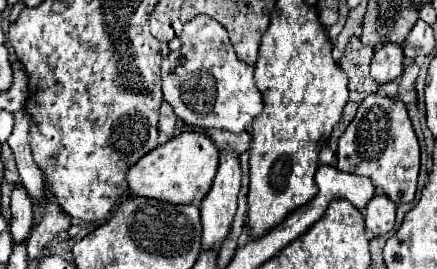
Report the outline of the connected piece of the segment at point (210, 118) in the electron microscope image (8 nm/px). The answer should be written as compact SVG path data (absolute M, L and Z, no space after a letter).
M195 16L183 26L181 32L181 50L169 52L169 56L161 62L161 80L163 80L163 98L173 106L173 112L177 118L181 118L189 126L199 126L199 128L223 128L229 132L243 132L247 130L253 120L261 114L263 102L261 94L255 86L253 80L253 66L245 64L243 60L237 58L227 30L215 22L209 16Z

